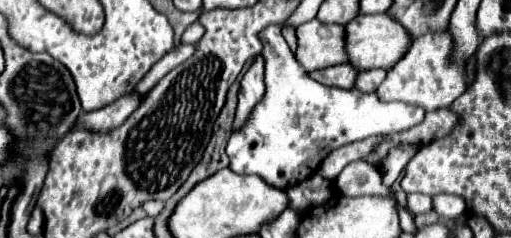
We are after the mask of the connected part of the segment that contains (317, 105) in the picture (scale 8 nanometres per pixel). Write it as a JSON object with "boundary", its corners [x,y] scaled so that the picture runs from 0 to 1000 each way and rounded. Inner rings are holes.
{"boundary":[[[530,101],[511,143],[519,244],[519,412],[499,445],[483,529],[452,563],[444,605],[448,706],[468,731],[503,731],[523,773],[562,798],[609,731],[632,664],[683,597],[738,563],[800,546],[832,496],[832,462],[793,429],[742,429],[738,395],[671,378],[613,336],[569,227],[550,109]]]}

